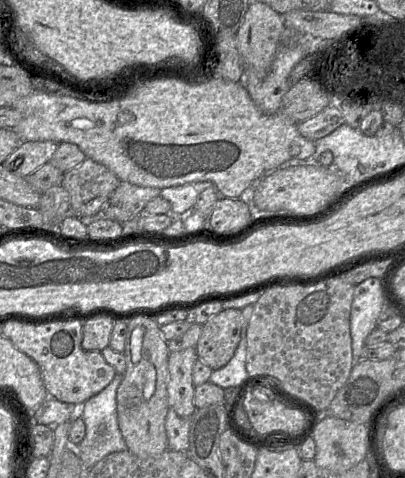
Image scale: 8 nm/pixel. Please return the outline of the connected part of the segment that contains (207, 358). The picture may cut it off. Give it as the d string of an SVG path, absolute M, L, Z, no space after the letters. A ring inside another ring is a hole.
M225 309L204 325L195 347L198 359L213 371L224 367L234 356L240 342L242 314L239 309Z

